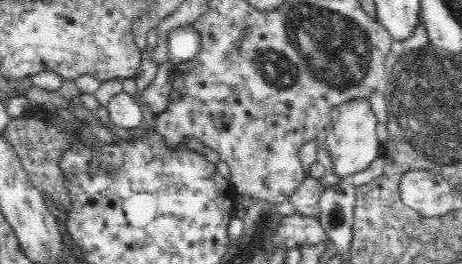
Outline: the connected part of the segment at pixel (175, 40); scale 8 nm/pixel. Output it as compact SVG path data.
M193 23L169 29L166 33L167 55L174 65L198 57L202 51L202 36Z

